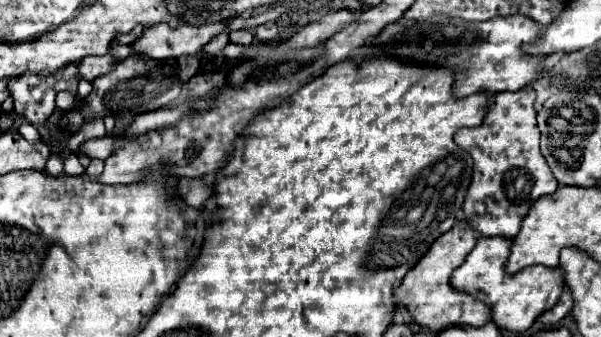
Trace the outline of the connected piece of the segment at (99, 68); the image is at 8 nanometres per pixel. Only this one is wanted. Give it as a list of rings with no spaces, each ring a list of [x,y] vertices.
[[[108,47],[106,55],[88,55],[80,61],[80,75],[82,79],[96,79],[98,75],[104,75],[112,69],[116,69],[118,65],[118,59],[112,55],[112,47]]]

